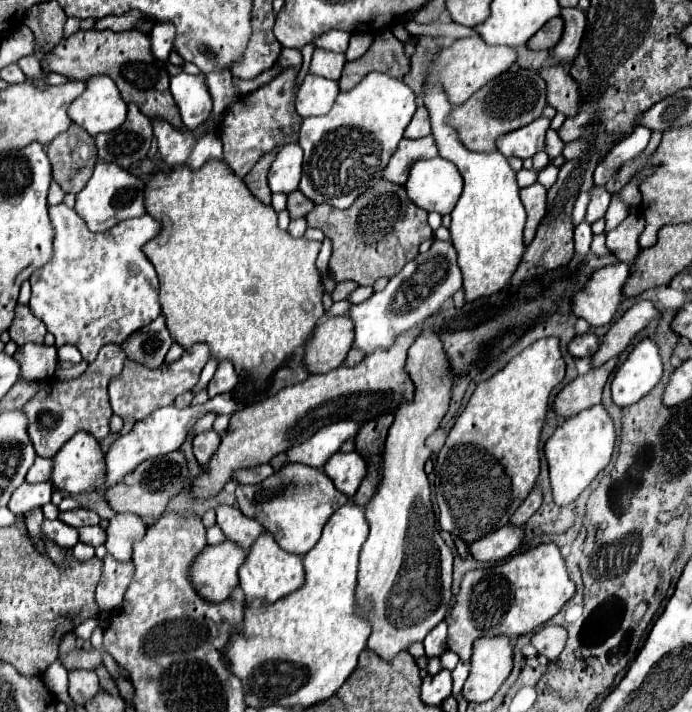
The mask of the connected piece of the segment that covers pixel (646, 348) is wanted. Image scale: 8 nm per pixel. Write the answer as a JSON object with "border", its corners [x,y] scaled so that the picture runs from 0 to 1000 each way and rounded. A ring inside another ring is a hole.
{"border":[[[942,476],[925,479],[884,532],[884,560],[893,572],[922,566],[948,544],[960,524],[951,487]]]}

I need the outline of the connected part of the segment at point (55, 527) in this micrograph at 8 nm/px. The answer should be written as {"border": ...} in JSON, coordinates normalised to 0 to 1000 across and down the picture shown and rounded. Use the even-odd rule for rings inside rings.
{"border":[[[84,729],[61,735],[61,751],[90,771],[104,771],[113,763],[113,746]]]}

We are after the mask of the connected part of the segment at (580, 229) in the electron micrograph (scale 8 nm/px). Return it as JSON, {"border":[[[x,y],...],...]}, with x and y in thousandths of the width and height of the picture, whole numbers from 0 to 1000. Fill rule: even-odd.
{"border":[[[841,312],[829,323],[829,353],[834,361],[845,361],[853,355],[853,344],[857,336],[854,316]]]}

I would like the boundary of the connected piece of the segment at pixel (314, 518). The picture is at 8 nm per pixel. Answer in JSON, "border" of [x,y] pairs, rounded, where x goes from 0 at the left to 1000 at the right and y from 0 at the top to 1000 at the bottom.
{"border":[[[416,647],[405,662],[390,667],[390,726],[382,723],[376,732],[390,729],[390,737],[382,737],[382,743],[396,751],[399,763],[416,777],[439,782],[460,763],[480,721],[500,704],[503,698],[483,684],[480,673],[465,659]]]}

